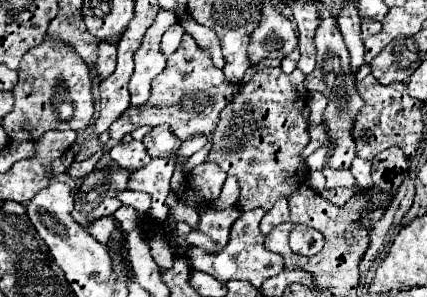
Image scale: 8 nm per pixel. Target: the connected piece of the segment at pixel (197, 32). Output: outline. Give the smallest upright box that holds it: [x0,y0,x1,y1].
[179,16,225,68]

